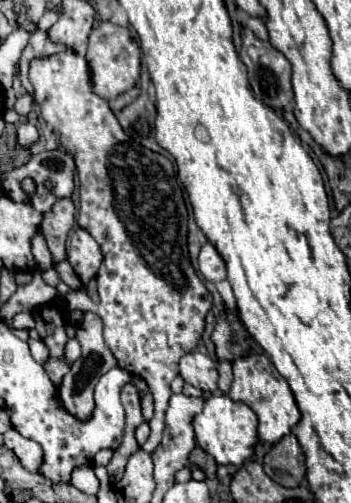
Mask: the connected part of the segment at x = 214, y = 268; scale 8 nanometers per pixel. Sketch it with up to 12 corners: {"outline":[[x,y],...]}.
{"outline":[[214,245],[200,249],[200,273],[212,283],[226,279],[226,265]]}

